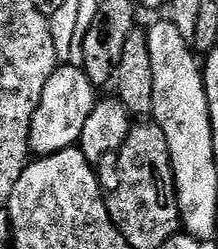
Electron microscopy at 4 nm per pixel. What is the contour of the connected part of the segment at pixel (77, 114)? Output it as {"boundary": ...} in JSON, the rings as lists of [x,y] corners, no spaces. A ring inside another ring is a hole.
{"boundary":[[[57,66],[50,81],[46,81],[46,89],[42,89],[42,101],[30,125],[28,145],[33,156],[53,155],[62,149],[79,144],[82,125],[86,125],[86,117],[92,112],[98,99],[98,95],[92,91],[95,91],[94,84],[88,80],[88,76],[79,66]]]}

